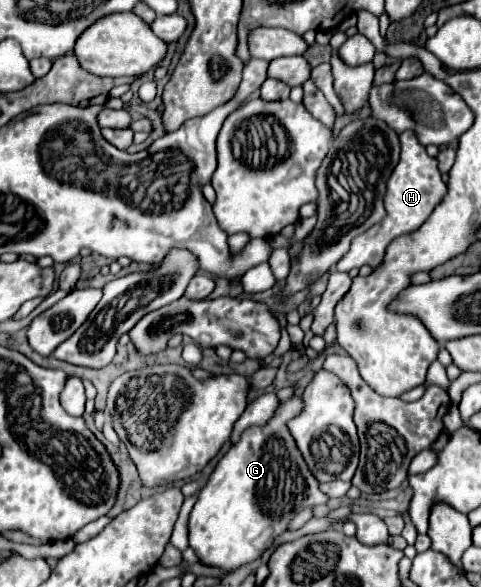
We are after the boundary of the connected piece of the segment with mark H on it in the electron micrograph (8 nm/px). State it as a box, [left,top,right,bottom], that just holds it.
[334,132,448,272]

